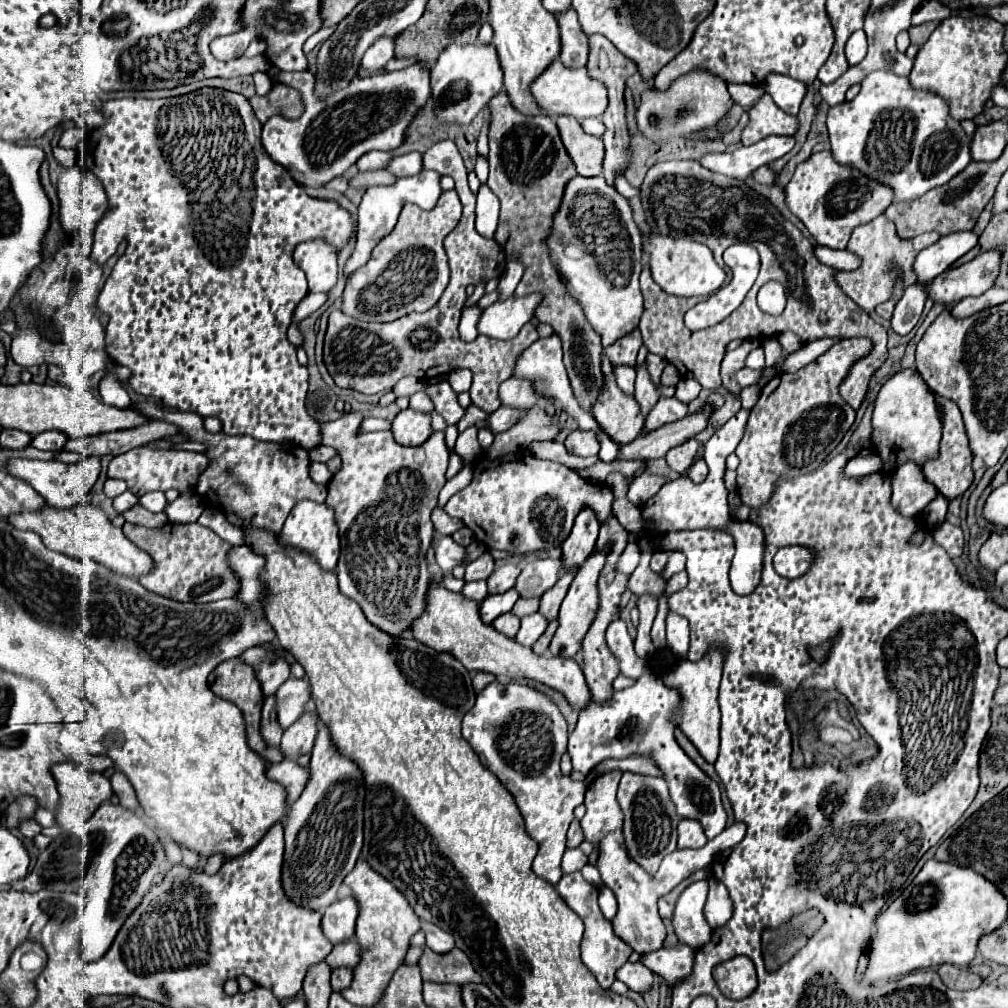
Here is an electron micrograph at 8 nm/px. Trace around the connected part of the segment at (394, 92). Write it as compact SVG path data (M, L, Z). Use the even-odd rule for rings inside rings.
M411 65L393 73L355 77L347 89L335 91L325 101L313 95L313 73L281 71L277 79L301 93L303 115L299 119L287 119L285 115L269 117L263 125L263 147L297 183L309 187L325 185L329 179L345 173L363 153L373 149L391 151L401 145L409 121L431 93L429 69L431 67Z

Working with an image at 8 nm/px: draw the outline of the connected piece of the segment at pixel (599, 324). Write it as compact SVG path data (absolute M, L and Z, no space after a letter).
M575 175L565 185L545 243L565 289L577 299L593 331L601 335L603 347L639 325L643 313L643 295L639 289L643 235L633 221L629 201L615 187L609 187L603 175L589 179Z

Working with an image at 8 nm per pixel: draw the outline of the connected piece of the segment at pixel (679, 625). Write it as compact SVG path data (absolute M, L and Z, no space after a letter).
M675 613L667 615L667 647L673 649L679 661L685 661L689 651L689 627L687 619Z

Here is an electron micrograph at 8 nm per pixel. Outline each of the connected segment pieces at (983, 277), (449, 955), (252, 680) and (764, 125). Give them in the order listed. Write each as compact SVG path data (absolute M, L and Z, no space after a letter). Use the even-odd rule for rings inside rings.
M987 251L969 263L947 269L929 283L929 299L941 305L953 305L965 297L981 295L993 287L999 273L999 251Z
M423 947L423 955L419 957L419 967L423 981L455 983L455 985L481 981L481 975L477 975L469 957L461 949L437 955L435 951L429 951L429 947Z
M229 659L225 663L219 663L211 675L209 675L209 687L211 691L221 697L221 699L227 699L231 703L235 703L241 713L243 713L243 719L245 719L245 727L247 727L247 743L249 747L259 753L267 763L277 763L283 759L279 747L265 747L265 741L261 739L261 733L259 733L259 719L261 719L261 707L263 707L263 697L261 697L261 687L259 687L259 681L253 673L251 667L247 667L245 663L241 663L241 659Z
M765 93L749 109L749 123L741 133L741 143L753 145L767 135L795 133L795 131L797 131L797 117L791 117L785 111L781 111L773 103L769 93Z

